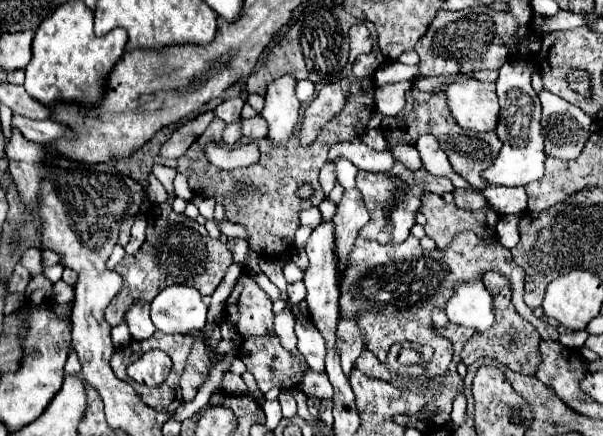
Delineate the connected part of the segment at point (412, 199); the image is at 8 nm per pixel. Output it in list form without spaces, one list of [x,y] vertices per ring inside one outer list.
[[[395,161],[395,165],[387,173],[357,173],[357,187],[363,193],[365,207],[371,215],[371,221],[359,231],[361,237],[373,239],[381,245],[389,243],[401,243],[409,235],[415,215],[419,213],[419,199],[423,193],[437,193],[443,195],[447,191],[455,191],[455,185],[447,177],[435,177],[425,167],[421,169],[407,169],[401,161]]]

